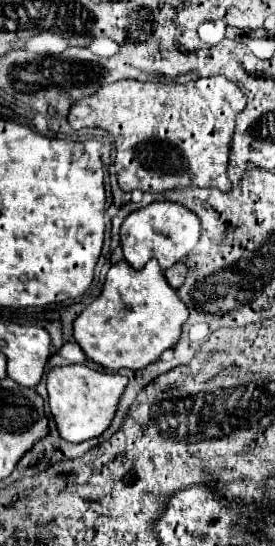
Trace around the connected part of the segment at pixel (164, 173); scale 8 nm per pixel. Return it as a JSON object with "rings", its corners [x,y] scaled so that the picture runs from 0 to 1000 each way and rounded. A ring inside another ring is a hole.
{"rings":[[[789,137],[753,145],[687,148],[665,156],[607,156],[607,152],[513,152],[491,145],[447,145],[396,156],[360,159],[331,178],[287,181],[251,203],[251,229],[265,236],[302,233],[360,233],[411,247],[425,266],[425,328],[447,350],[527,350],[527,353],[593,353],[644,342],[782,342],[811,353],[840,346],[840,332],[825,324],[825,299],[847,255],[847,233],[862,211],[891,200],[891,174],[876,163]]]}

